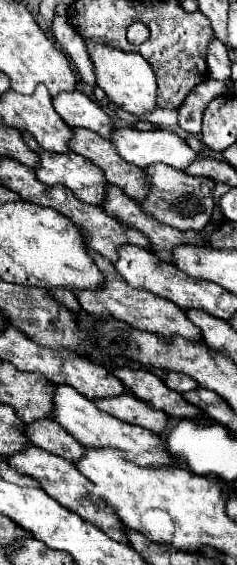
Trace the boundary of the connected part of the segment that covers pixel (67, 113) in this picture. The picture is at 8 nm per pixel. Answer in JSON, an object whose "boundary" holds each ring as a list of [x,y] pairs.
{"boundary":[[[79,90],[59,92],[59,96],[53,98],[53,106],[71,128],[89,128],[105,138],[109,138],[113,130],[111,118]]]}

